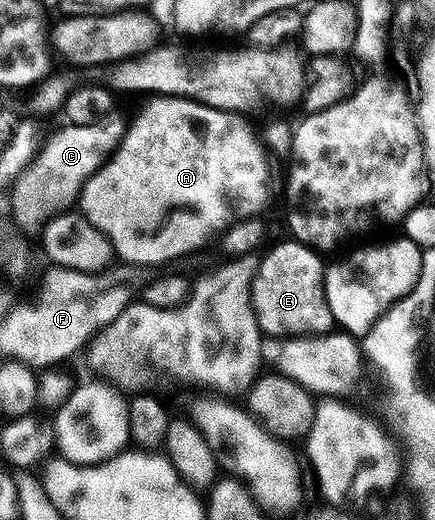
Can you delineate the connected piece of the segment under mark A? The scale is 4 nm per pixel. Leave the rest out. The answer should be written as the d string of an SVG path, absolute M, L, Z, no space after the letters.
M153 96L149 103L134 116L126 125L125 134L121 137L121 143L117 146L117 151L110 156L103 165L95 171L87 180L87 184L81 190L79 199L80 213L85 215L86 220L95 224L103 236L107 236L113 245L116 257L122 263L134 266L144 266L152 268L163 262L173 262L183 254L191 250L197 250L204 242L216 239L225 233L235 221L233 215L233 201L237 201L237 206L245 216L257 216L262 212L265 201L269 198L269 158L265 155L265 146L257 139L257 134L253 131L253 126L248 122L246 115L232 110L220 110L214 106L208 106L202 102L197 102L193 98L177 98L174 96Z

